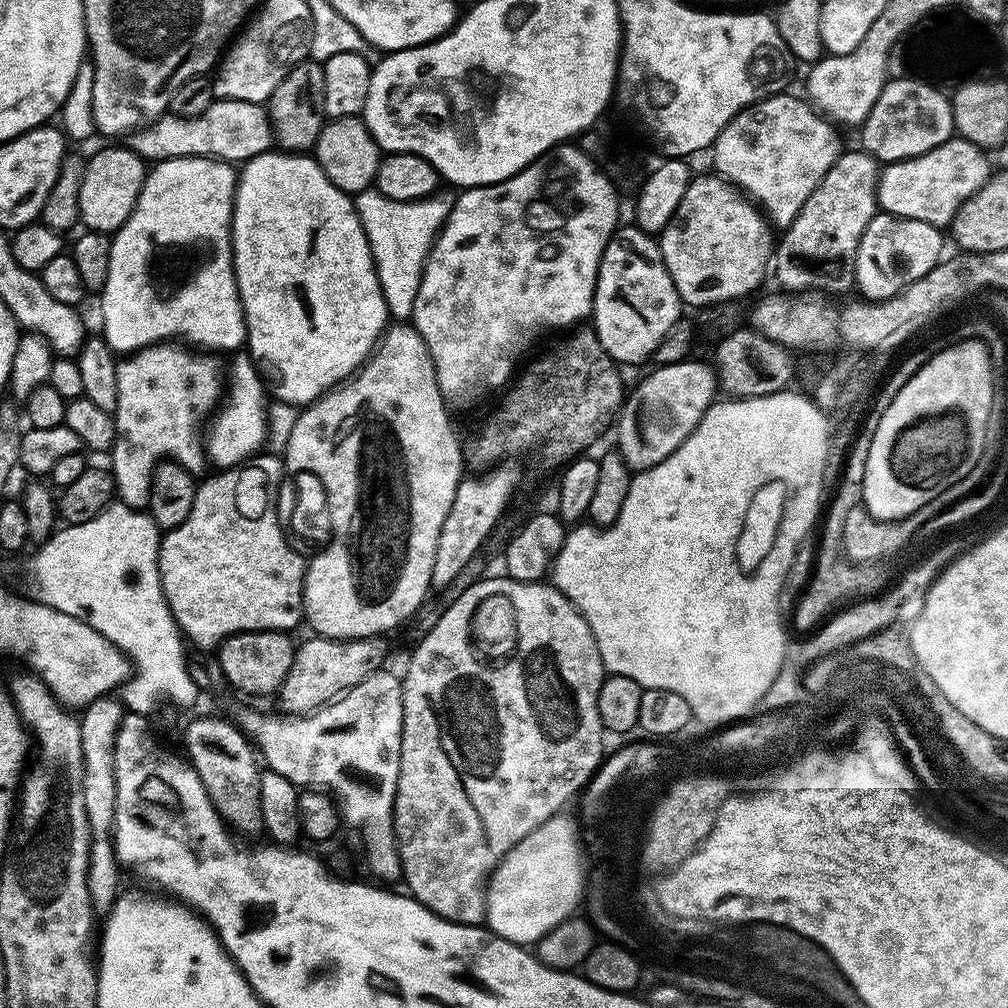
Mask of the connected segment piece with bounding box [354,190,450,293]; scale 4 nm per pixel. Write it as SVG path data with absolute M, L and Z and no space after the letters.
M375 190L359 193L355 197L356 213L360 216L366 238L374 240L374 242L368 242L368 245L372 254L378 254L378 258L375 261L376 270L380 273L380 279L385 285L389 284L399 293L403 293L406 290L406 282L409 282L408 280L404 280L406 278L404 276L406 274L404 268L408 268L408 262L410 262L410 268L414 268L414 270L416 268L424 268L424 261L428 259L428 253L432 251L432 245L440 229L443 228L445 220L448 219L450 211L449 201L436 199L391 200Z

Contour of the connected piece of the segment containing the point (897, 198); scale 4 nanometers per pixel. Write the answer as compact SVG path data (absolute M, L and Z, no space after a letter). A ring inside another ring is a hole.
M953 138L921 156L884 164L876 185L879 207L889 216L901 216L947 229L965 202L987 182L990 167L984 156L987 156L985 149L979 144Z

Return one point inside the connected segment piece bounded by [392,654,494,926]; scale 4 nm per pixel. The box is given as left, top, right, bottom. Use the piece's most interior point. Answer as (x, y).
(445, 859)

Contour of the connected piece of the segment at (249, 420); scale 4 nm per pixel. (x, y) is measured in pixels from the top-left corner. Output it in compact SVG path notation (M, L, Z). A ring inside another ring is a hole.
M247 355L244 356L238 357L228 372L228 401L213 418L212 429L208 432L208 456L220 470L243 465L255 448L263 446L264 435L270 432L269 409L264 404L266 385L257 365Z

